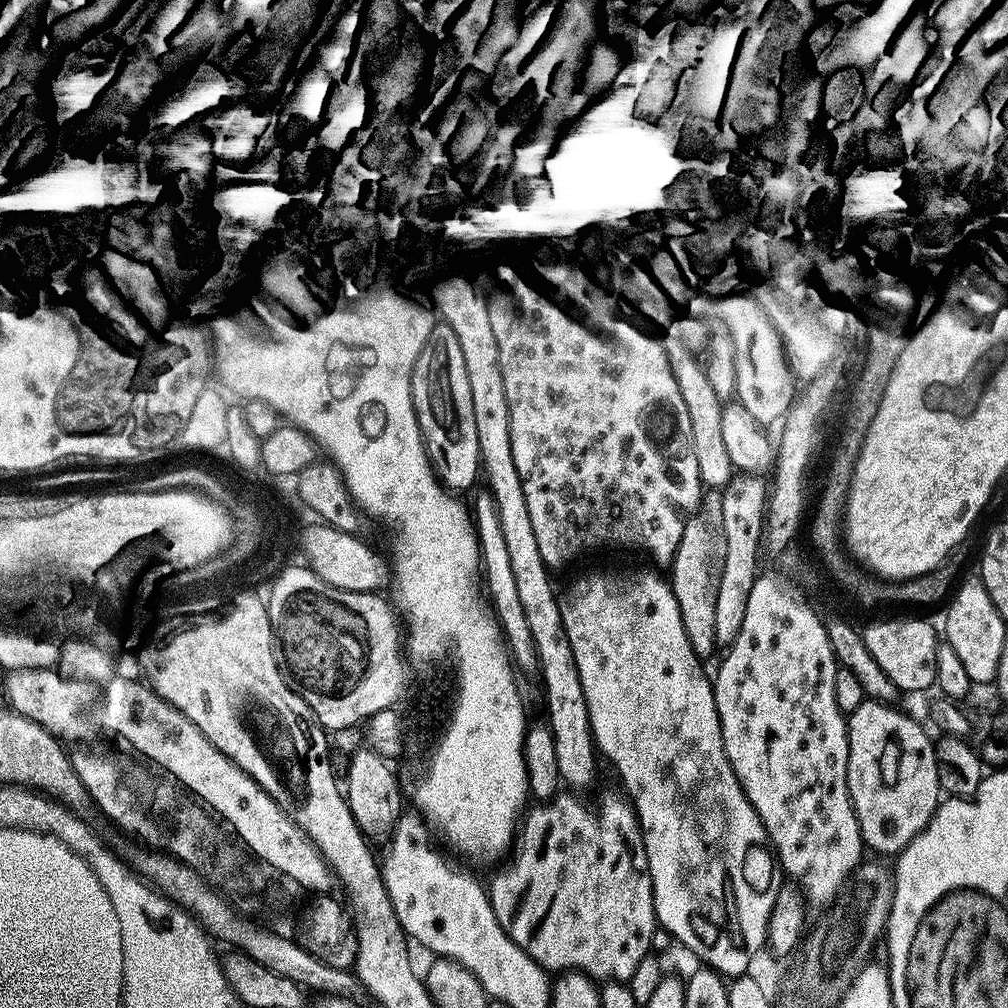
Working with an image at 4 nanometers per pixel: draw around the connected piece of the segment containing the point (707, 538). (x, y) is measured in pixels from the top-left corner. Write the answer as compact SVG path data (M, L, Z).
M707 489L702 498L702 509L700 514L703 514L706 518L698 518L699 516L689 517L687 523L684 524L683 536L679 540L678 550L675 552L675 558L672 560L670 565L670 583L672 586L672 593L678 600L679 613L682 614L682 624L686 629L688 639L690 639L691 648L694 650L697 657L701 660L707 660L713 652L717 651L717 644L715 642L715 575L714 571L716 568L716 558L714 562L714 554L718 546L715 546L714 534L716 538L716 530L712 528L712 520L719 519L721 514L721 491L719 489Z

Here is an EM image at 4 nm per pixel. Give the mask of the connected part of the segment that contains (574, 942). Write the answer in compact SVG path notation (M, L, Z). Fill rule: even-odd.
M619 791L617 792L606 793L601 798L596 812L591 812L576 797L579 796L576 794L568 794L572 796L557 794L550 800L533 803L533 808L530 809L531 807L529 807L519 821L518 831L510 849L510 855L507 857L507 860L509 859L508 864L502 865L493 874L492 885L490 883L487 885L486 891L488 899L492 902L494 914L500 925L508 931L508 937L546 970L553 970L552 968L579 970L596 982L628 982L634 974L634 970L638 970L638 962L642 962L642 958L653 951L652 939L655 938L656 932L658 933L658 925L656 923L656 911L654 910L654 890L652 889L648 855L644 849L644 833L640 831L640 821L636 819L635 808Z

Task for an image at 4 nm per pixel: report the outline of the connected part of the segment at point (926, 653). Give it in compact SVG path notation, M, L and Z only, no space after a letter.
M880 620L862 635L878 666L895 682L901 693L924 692L936 681L936 632L924 620Z

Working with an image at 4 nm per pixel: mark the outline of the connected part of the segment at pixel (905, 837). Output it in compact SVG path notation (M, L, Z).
M865 698L856 710L850 713L847 717L848 721L848 789L850 790L850 798L852 805L856 811L858 818L858 826L860 833L864 839L865 845L869 849L872 848L876 852L892 852L898 854L915 836L932 821L932 816L935 815L937 808L942 803L942 789L940 787L940 763L936 760L936 745L933 738L928 737L928 732L915 720L912 716L907 716L904 712L899 712L898 707L891 703L884 703L878 699Z

